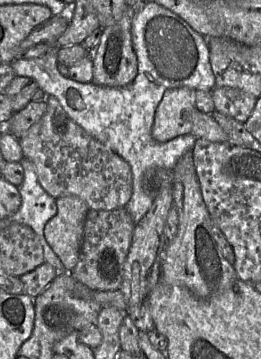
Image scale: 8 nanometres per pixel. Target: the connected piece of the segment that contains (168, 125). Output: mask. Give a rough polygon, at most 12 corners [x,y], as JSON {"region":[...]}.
{"region":[[168,89],[152,137],[192,134],[196,91]]}

